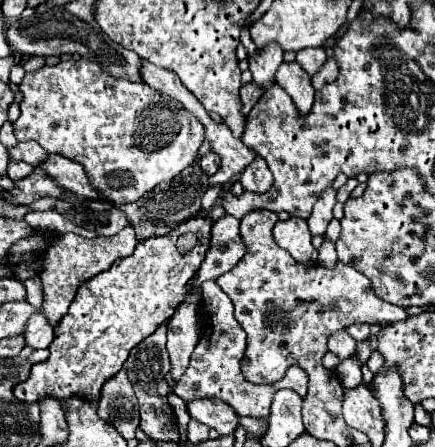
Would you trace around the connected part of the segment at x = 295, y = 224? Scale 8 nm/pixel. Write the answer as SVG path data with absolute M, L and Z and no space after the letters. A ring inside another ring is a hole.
M292 216L286 222L278 220L276 226L274 226L274 240L276 240L276 244L280 248L288 250L290 256L296 262L304 264L304 266L312 266L316 262L316 258L318 258L318 252L312 246L310 238L312 238L312 234L308 230L306 220L300 220L300 218Z

